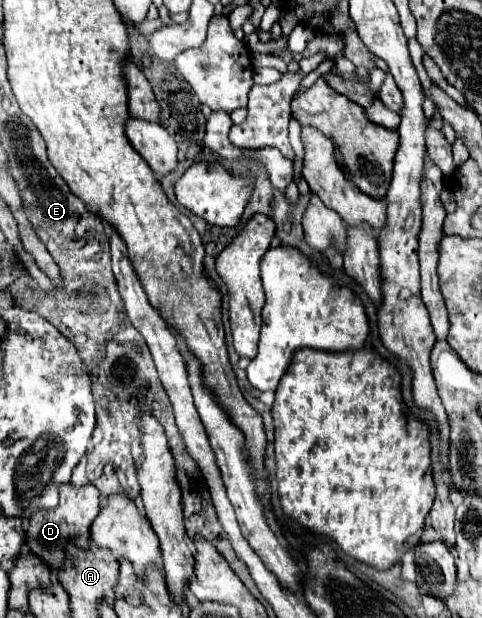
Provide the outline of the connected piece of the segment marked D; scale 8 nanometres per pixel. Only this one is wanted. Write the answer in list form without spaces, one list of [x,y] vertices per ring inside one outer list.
[[[72,484],[60,486],[60,504],[54,510],[38,510],[30,518],[30,526],[26,530],[28,552],[36,554],[50,570],[58,572],[66,564],[66,546],[72,542],[78,548],[88,550],[90,546],[90,526],[100,514],[100,494],[94,486],[74,488]]]

